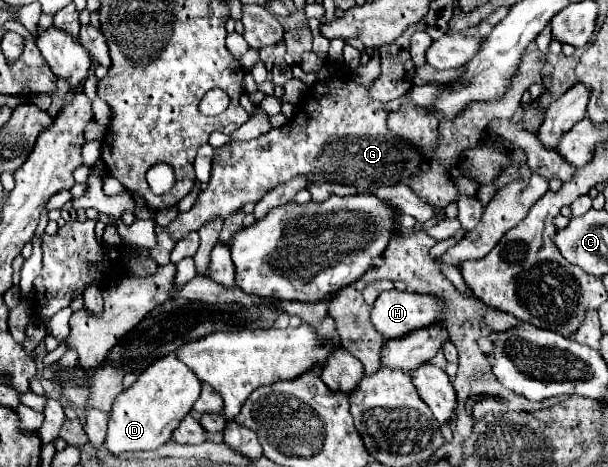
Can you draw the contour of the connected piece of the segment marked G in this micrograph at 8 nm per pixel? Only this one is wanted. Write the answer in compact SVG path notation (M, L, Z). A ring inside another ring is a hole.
M346 73L328 79L326 85L314 83L286 125L258 139L230 141L216 149L210 187L200 193L190 211L178 213L168 227L156 225L158 245L150 249L152 259L158 265L170 263L172 245L190 231L198 231L212 217L230 217L246 203L260 201L270 189L298 175L308 177L308 183L332 181L352 185L358 191L410 179L424 157L410 143L390 135L386 117L382 105L374 107L374 101L370 101L366 87L354 83Z

